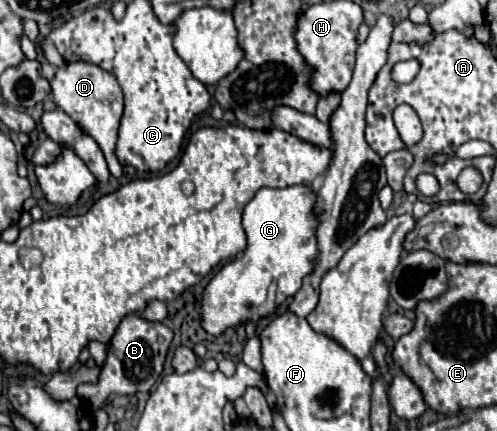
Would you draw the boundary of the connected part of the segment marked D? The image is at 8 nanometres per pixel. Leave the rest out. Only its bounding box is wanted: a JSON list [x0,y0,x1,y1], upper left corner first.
[52,61,124,177]

